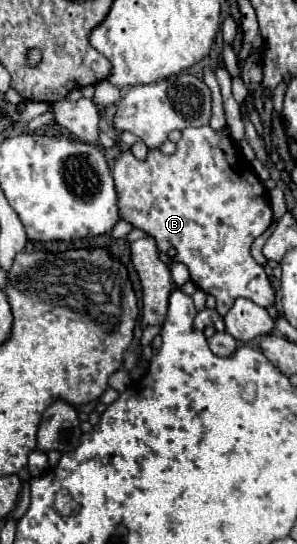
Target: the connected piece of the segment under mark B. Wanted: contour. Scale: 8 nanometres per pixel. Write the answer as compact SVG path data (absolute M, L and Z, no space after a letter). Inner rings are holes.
M210 125L186 127L186 129L182 129L182 137L180 137L178 147L176 147L176 151L174 151L172 155L162 155L158 149L150 149L150 151L148 151L148 157L146 157L144 161L140 161L140 159L136 159L130 151L122 151L122 153L116 157L116 161L114 161L112 175L114 175L116 191L120 193L120 217L122 217L124 221L132 223L136 229L144 231L146 235L154 237L154 241L156 241L156 245L158 245L158 253L160 253L158 257L160 257L162 263L166 263L168 267L170 267L172 263L184 263L184 265L188 267L188 271L190 271L190 279L192 279L204 293L216 297L216 311L220 313L220 317L224 317L224 315L228 313L228 309L232 307L232 303L234 303L238 297L252 299L252 301L254 301L256 305L260 305L260 307L274 305L274 289L272 289L272 285L270 285L270 279L266 277L264 267L258 265L258 263L254 261L254 257L250 255L250 245L252 245L252 241L254 241L256 237L260 237L260 235L268 229L268 225L270 225L270 221L272 221L270 197L268 197L268 191L266 191L264 183L256 177L252 165L240 155L240 149L238 149L238 145L234 143L234 139L232 139L232 135L230 135L230 127L224 127L224 129L220 129L220 131L214 131ZM170 249L176 249L176 255L174 255L172 259L170 259L170 255L168 255Z

